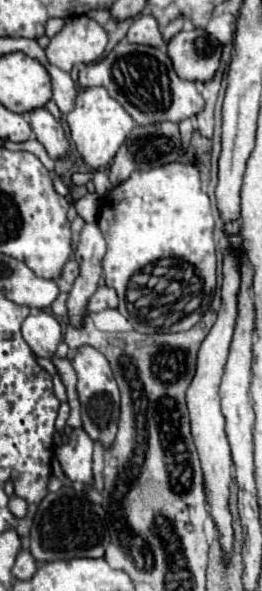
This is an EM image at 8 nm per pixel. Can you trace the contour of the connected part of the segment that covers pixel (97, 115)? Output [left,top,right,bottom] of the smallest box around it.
[66,87,134,171]

